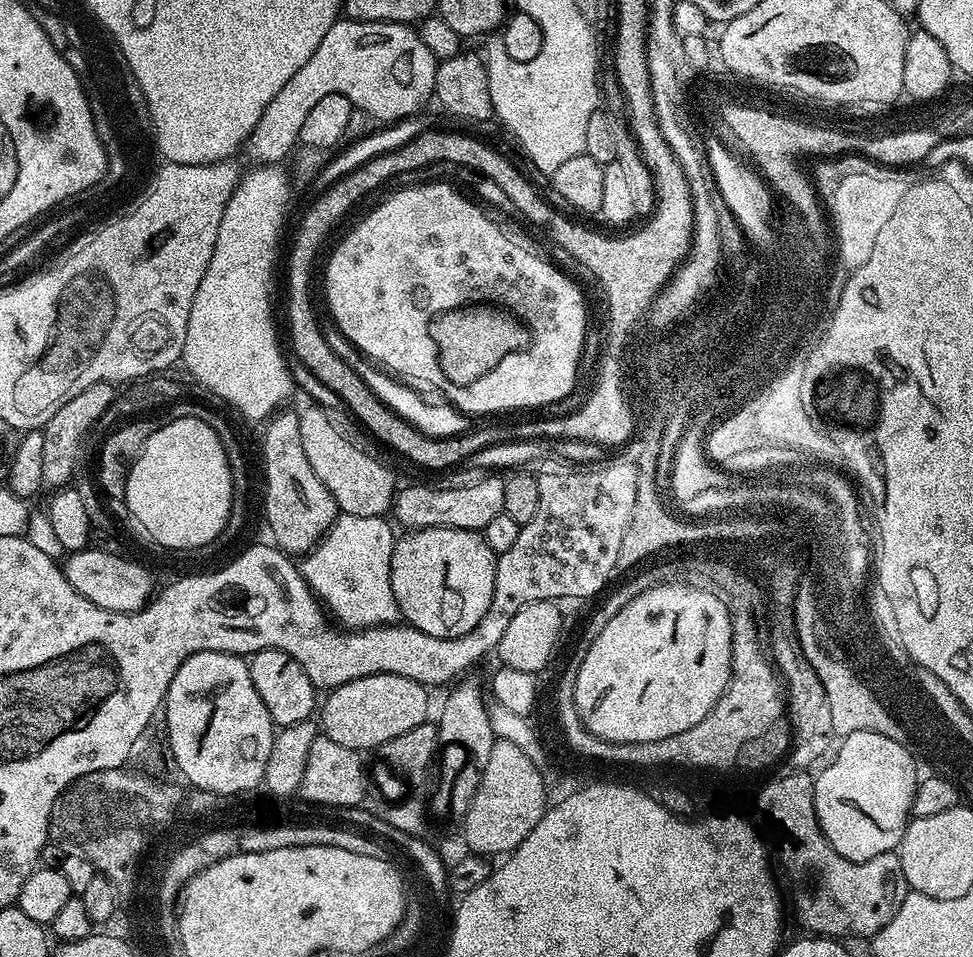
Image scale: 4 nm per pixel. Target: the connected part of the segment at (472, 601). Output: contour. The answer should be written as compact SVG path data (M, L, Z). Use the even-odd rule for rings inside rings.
M417 528L404 534L392 545L390 558L390 586L394 590L400 615L411 627L422 630L434 638L449 640L466 634L478 626L478 618L486 614L494 594L494 570L497 553L490 550L479 531L461 528Z

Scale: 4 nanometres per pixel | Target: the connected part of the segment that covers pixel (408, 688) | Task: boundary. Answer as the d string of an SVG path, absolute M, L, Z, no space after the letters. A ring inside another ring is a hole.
M370 674L366 678L358 678L354 682L346 682L342 686L331 689L328 696L323 697L318 708L318 728L330 742L338 742L338 746L350 746L350 750L364 754L367 748L378 750L390 738L398 738L398 734L406 734L414 730L414 726L425 723L428 716L428 692L425 685L414 682L414 678L402 678L402 674Z

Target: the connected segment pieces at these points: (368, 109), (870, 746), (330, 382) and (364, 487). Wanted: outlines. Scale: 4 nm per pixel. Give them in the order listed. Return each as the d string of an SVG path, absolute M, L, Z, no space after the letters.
M347 18L337 19L330 30L318 45L318 50L310 54L306 66L270 98L270 106L262 110L262 118L248 135L246 149L248 156L260 166L276 166L292 152L292 143L295 145L300 139L302 122L306 122L306 114L326 94L342 94L342 98L350 98L353 109L359 110L373 121L397 122L405 117L419 113L424 103L436 91L436 65L438 61L434 54L430 54L430 46L420 37L419 31L410 24L395 24L394 22L358 22Z
M855 732L843 737L839 744L835 749L836 757L834 752L831 759L823 765L825 768L821 770L820 777L817 775L814 780L812 793L816 817L830 846L834 846L834 850L842 854L842 858L861 864L870 858L878 858L878 854L899 849L900 839L904 837L912 816L912 803L918 783L915 760L893 738L883 737L878 733Z
M296 316L296 338L290 342L290 349L295 359L318 382L323 382L328 389L334 390L338 394L341 405L349 415L356 420L364 431L368 433L373 441L381 440L392 452L397 452L400 456L405 456L412 464L417 464L420 468L452 468L455 464L468 462L476 451L489 447L491 444L506 443L511 439L537 440L543 442L559 442L566 440L580 440L580 418L583 416L580 410L572 410L569 416L556 416L553 420L528 420L525 424L516 424L512 428L512 434L508 434L508 428L504 424L492 424L489 428L476 428L473 432L464 432L450 436L427 436L422 429L416 428L406 418L402 418L386 402L382 402L376 397L376 391L372 389L371 383L367 379L363 380L360 372L350 370L334 350L326 342L326 338L320 332L319 323L313 316Z
M319 406L301 407L300 433L302 434L302 450L306 450L306 462L310 462L310 470L318 474L318 478L330 490L337 509L343 514L359 516L384 516L393 507L394 497L398 491L398 483L392 472L380 460L372 457L371 451L357 450L333 431L324 409Z

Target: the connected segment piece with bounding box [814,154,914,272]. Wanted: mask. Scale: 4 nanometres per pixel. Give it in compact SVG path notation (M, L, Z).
M859 154L832 158L832 168L824 168L817 163L814 168L814 184L824 184L818 196L826 202L826 212L835 239L840 239L838 256L848 256L848 264L852 264L856 272L860 272L860 268L865 268L868 260L872 260L872 252L876 252L880 236L884 236L888 227L894 226L900 204L908 200L908 192L914 191L914 183L907 180L904 174Z

